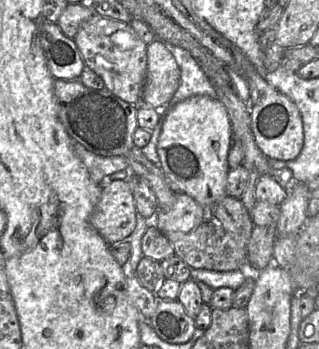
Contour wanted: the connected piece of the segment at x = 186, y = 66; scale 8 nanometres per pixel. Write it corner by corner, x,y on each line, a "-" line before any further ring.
165,43
165,45
174,55
181,71
180,85
168,104
167,111
176,103
192,96
207,95
218,98
214,85
192,54
171,43

